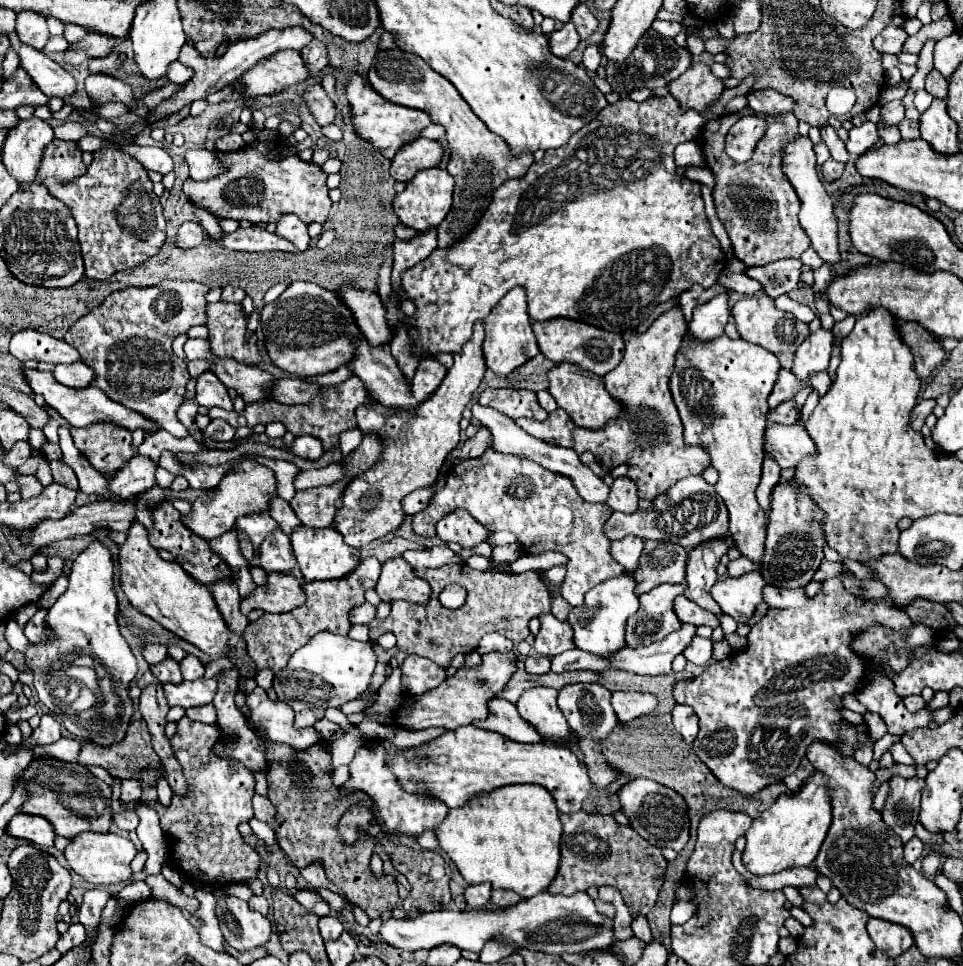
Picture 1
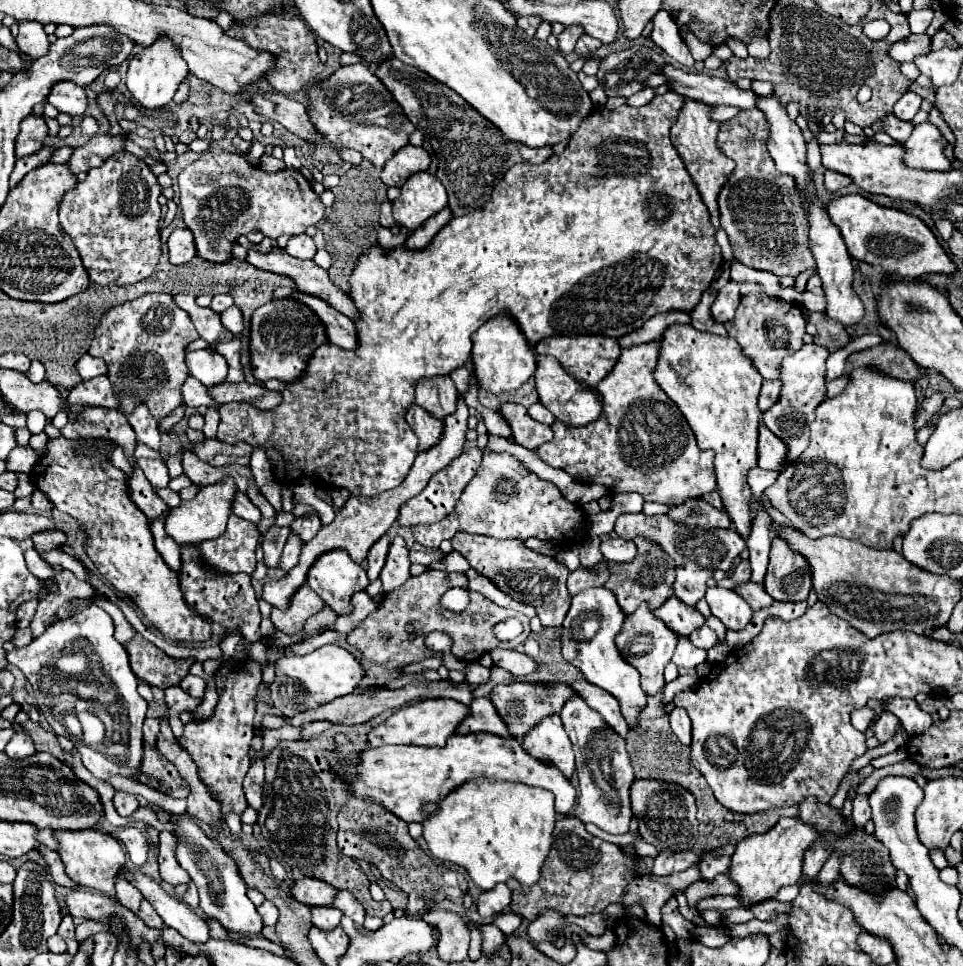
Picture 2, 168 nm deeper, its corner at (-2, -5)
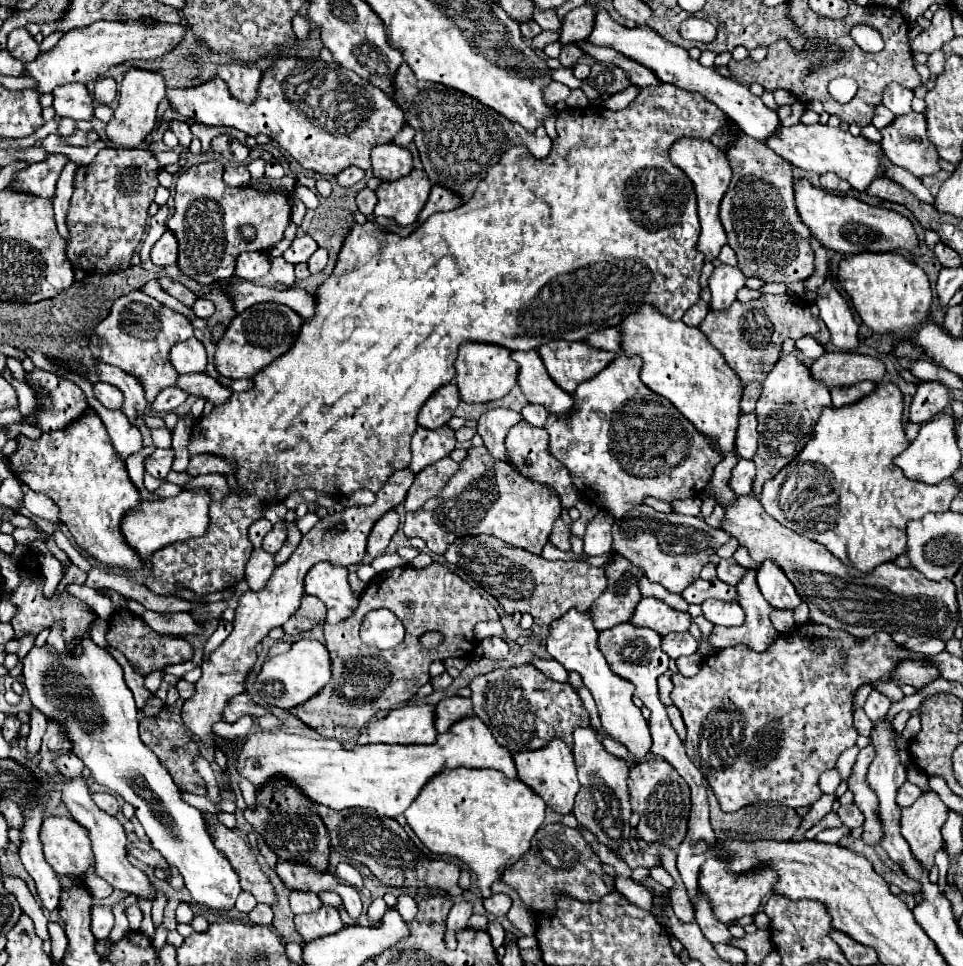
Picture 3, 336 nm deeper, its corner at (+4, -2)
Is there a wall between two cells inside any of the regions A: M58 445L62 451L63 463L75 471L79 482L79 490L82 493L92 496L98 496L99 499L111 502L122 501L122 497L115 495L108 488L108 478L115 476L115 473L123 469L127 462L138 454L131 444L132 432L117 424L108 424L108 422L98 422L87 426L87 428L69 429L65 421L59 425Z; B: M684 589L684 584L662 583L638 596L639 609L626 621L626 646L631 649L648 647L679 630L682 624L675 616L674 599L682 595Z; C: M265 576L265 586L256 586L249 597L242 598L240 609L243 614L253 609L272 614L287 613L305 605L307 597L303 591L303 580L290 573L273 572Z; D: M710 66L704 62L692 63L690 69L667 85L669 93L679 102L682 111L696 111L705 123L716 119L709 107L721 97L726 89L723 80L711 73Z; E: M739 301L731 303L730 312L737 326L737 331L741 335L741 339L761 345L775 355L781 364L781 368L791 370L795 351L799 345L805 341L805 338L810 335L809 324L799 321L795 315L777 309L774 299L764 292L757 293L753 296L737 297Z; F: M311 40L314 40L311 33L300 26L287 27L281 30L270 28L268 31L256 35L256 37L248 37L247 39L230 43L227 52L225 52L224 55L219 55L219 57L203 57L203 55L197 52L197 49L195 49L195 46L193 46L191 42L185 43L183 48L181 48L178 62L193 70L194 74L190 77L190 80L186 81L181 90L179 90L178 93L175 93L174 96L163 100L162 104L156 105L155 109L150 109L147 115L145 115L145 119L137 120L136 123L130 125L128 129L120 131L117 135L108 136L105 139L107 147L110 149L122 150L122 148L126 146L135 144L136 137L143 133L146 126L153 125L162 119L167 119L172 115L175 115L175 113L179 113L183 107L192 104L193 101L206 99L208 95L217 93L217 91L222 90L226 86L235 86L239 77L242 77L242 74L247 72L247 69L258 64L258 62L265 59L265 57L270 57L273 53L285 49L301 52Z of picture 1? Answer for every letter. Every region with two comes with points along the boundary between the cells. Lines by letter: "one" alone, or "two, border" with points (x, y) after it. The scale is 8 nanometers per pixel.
A: two, border (70, 430), (69, 434), (72, 443), (106, 479)
B: one
C: one
D: one
E: one
F: one

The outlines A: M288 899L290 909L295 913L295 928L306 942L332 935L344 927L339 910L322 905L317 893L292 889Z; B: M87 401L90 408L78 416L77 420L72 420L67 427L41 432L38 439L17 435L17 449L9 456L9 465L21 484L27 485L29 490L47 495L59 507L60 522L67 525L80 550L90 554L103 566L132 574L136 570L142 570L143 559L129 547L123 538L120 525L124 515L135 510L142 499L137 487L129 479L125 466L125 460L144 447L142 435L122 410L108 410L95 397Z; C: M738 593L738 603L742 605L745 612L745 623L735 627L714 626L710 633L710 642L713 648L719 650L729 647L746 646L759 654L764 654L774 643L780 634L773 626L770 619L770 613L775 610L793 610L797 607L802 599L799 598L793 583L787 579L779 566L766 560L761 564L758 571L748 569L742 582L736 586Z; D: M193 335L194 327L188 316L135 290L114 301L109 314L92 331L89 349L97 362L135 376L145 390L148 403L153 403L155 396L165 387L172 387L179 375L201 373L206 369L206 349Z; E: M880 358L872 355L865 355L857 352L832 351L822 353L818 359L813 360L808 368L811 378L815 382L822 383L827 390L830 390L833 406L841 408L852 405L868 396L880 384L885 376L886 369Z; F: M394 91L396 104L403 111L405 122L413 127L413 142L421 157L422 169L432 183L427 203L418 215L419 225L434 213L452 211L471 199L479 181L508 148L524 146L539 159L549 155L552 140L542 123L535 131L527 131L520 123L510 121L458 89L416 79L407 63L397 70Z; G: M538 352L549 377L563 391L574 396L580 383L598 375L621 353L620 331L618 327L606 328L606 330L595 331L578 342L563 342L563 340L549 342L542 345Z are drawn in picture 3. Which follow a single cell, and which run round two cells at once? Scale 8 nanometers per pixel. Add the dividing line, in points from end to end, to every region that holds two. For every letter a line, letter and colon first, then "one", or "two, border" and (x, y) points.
A: two, border (322, 905), (314, 911), (300, 913), (295, 916)
B: two, border (90, 408), (102, 420), (112, 447), (124, 460)
C: two, border (756, 572), (755, 582), (758, 590), (773, 608)
D: two, border (194, 336), (180, 340), (168, 351), (167, 358), (170, 365), (179, 374)
E: two, border (876, 383), (866, 379), (853, 385), (835, 386), (829, 389)
F: two, border (432, 184), (436, 183), (453, 190), (464, 201)
G: two, border (581, 342), (601, 350), (618, 353)

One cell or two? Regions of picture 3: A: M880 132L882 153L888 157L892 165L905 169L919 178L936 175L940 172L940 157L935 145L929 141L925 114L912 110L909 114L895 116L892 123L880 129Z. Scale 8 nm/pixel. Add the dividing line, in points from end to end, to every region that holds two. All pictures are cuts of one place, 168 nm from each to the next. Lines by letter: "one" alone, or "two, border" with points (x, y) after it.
A: one

